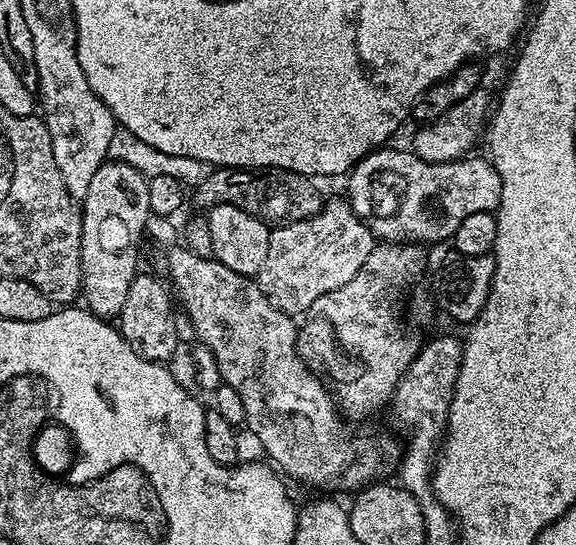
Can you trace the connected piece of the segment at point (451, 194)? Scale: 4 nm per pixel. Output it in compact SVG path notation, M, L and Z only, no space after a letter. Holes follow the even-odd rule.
M382 146L369 152L348 173L347 203L365 221L378 241L391 244L420 242L422 245L448 241L470 214L496 213L501 207L501 175L492 159L469 154L450 164L429 165L412 150ZM429 196L437 199L438 212L429 224Z

